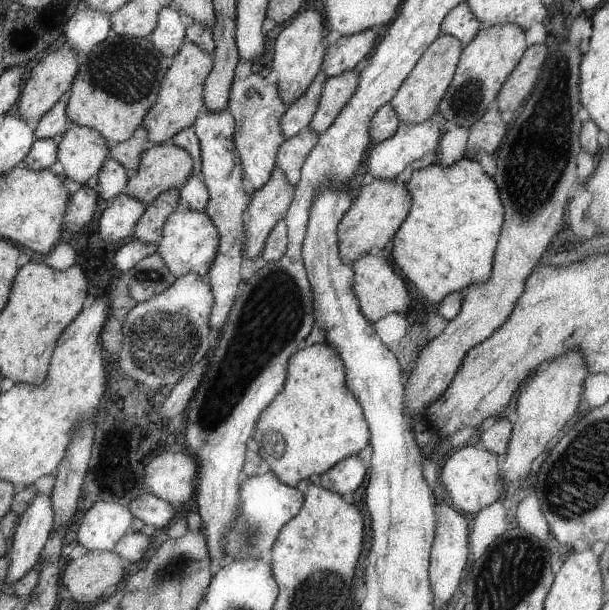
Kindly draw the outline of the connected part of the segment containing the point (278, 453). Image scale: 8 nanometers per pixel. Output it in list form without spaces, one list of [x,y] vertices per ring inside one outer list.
[[[325,341],[322,344],[305,345],[290,357],[286,385],[262,411],[254,439],[260,445],[259,454],[281,483],[295,488],[299,481],[309,479],[313,473],[317,473],[321,476],[323,487],[343,495],[358,491],[367,475],[369,468],[359,456],[359,451],[369,443],[369,428],[363,405],[346,381],[346,368],[338,350]]]

